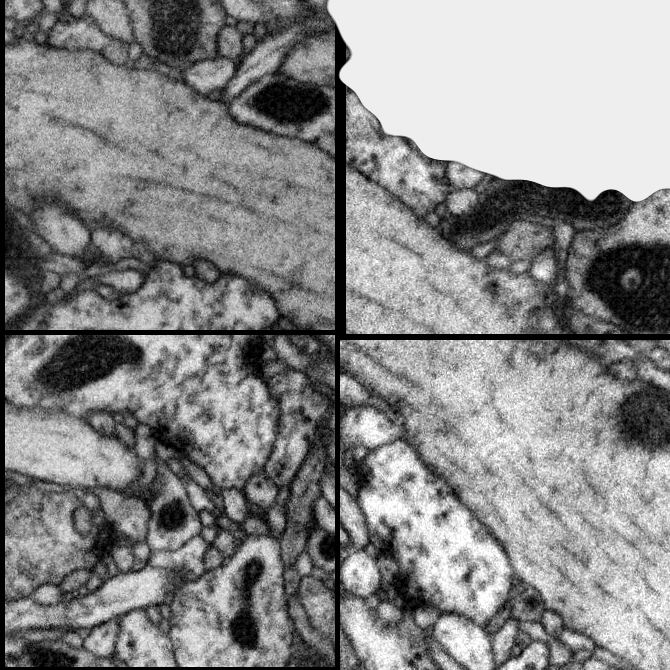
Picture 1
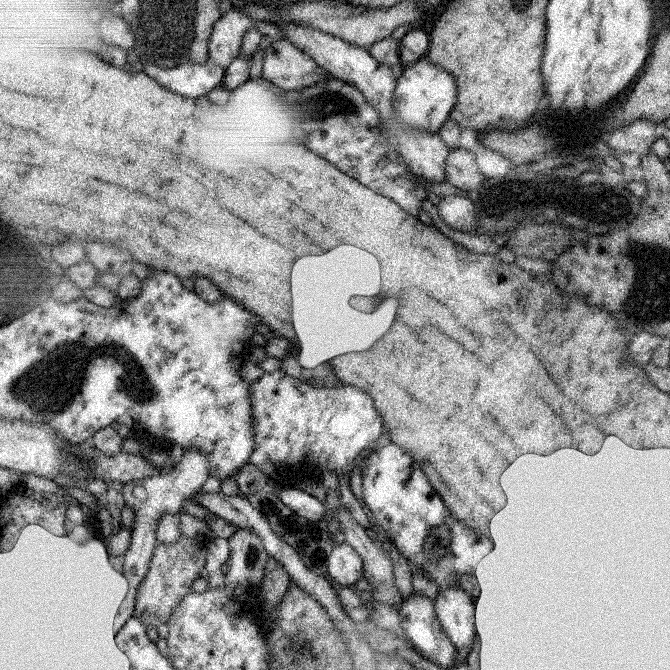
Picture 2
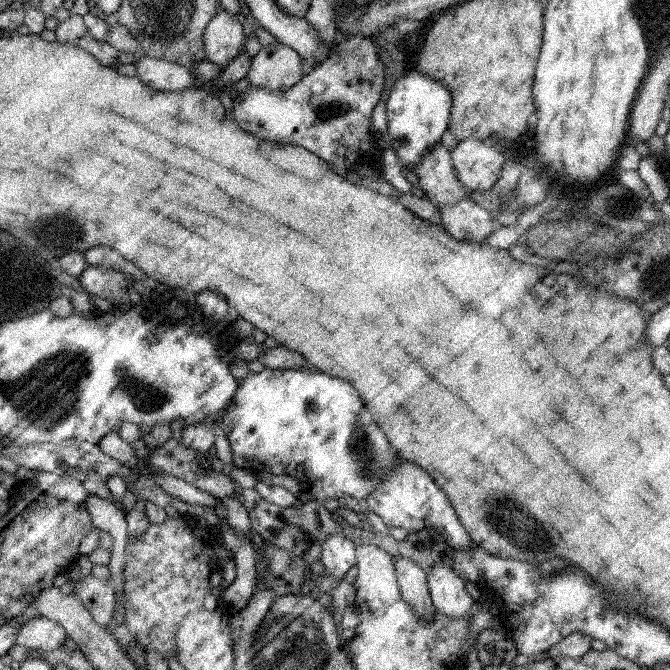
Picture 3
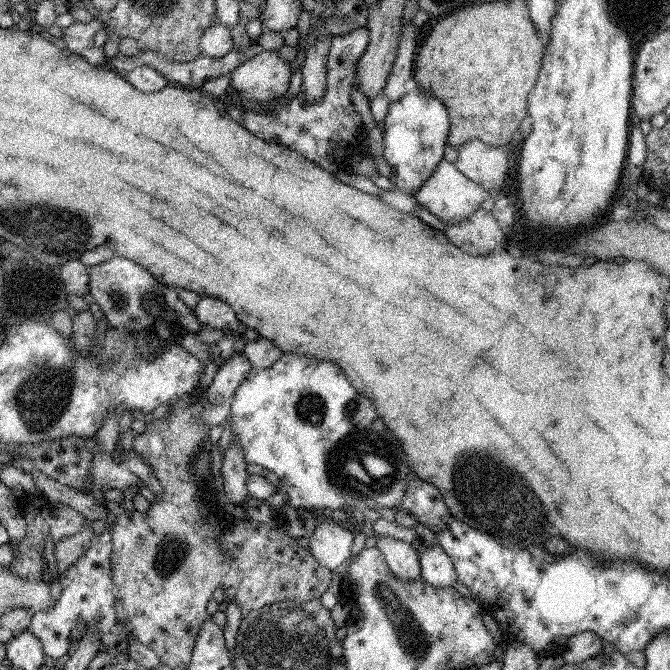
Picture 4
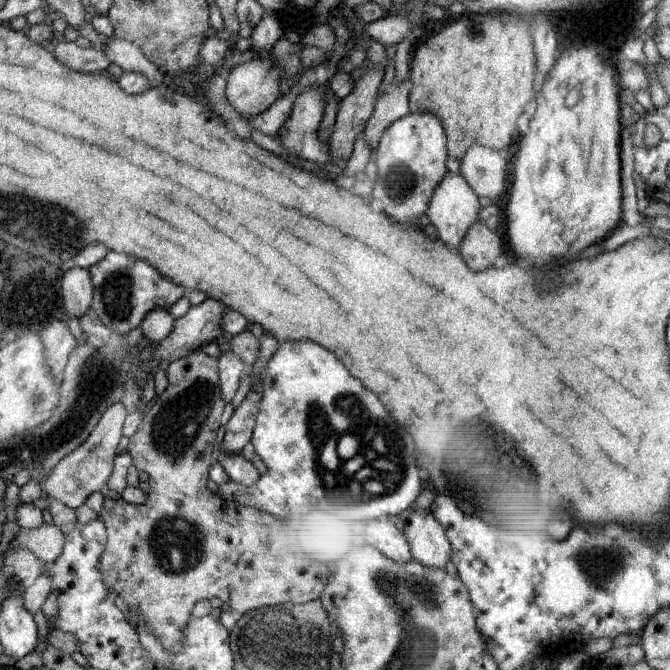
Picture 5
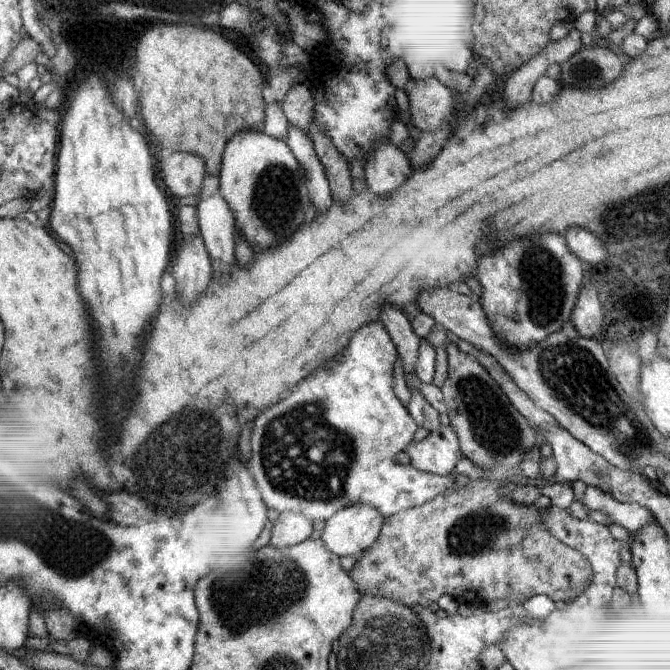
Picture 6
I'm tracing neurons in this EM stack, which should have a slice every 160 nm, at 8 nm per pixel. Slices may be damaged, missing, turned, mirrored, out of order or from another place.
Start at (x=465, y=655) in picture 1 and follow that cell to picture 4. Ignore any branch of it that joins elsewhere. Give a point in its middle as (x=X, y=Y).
(x=436, y=566)

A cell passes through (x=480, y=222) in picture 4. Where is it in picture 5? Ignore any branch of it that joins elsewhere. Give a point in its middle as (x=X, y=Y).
(x=482, y=246)

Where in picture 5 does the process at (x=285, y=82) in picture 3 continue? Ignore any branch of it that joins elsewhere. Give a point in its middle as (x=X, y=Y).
(x=251, y=90)

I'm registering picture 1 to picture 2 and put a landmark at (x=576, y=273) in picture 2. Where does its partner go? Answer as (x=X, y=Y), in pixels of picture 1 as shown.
(x=586, y=271)

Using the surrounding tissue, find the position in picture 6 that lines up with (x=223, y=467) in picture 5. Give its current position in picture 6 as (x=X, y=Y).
(x=446, y=467)

